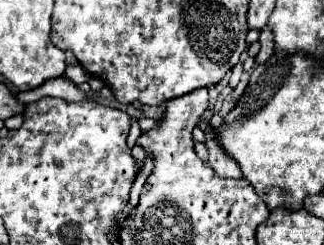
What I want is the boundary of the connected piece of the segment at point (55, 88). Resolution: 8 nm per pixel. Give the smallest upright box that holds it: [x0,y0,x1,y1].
[17,77,115,105]

